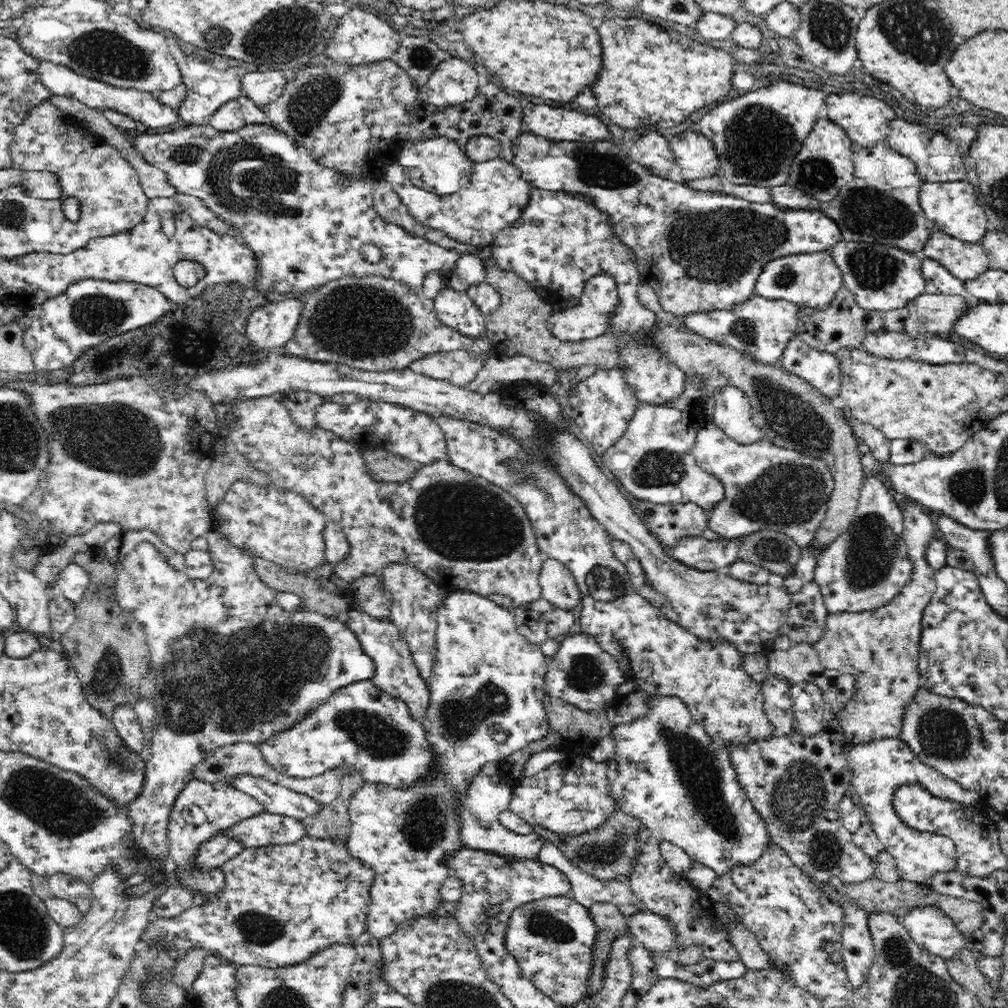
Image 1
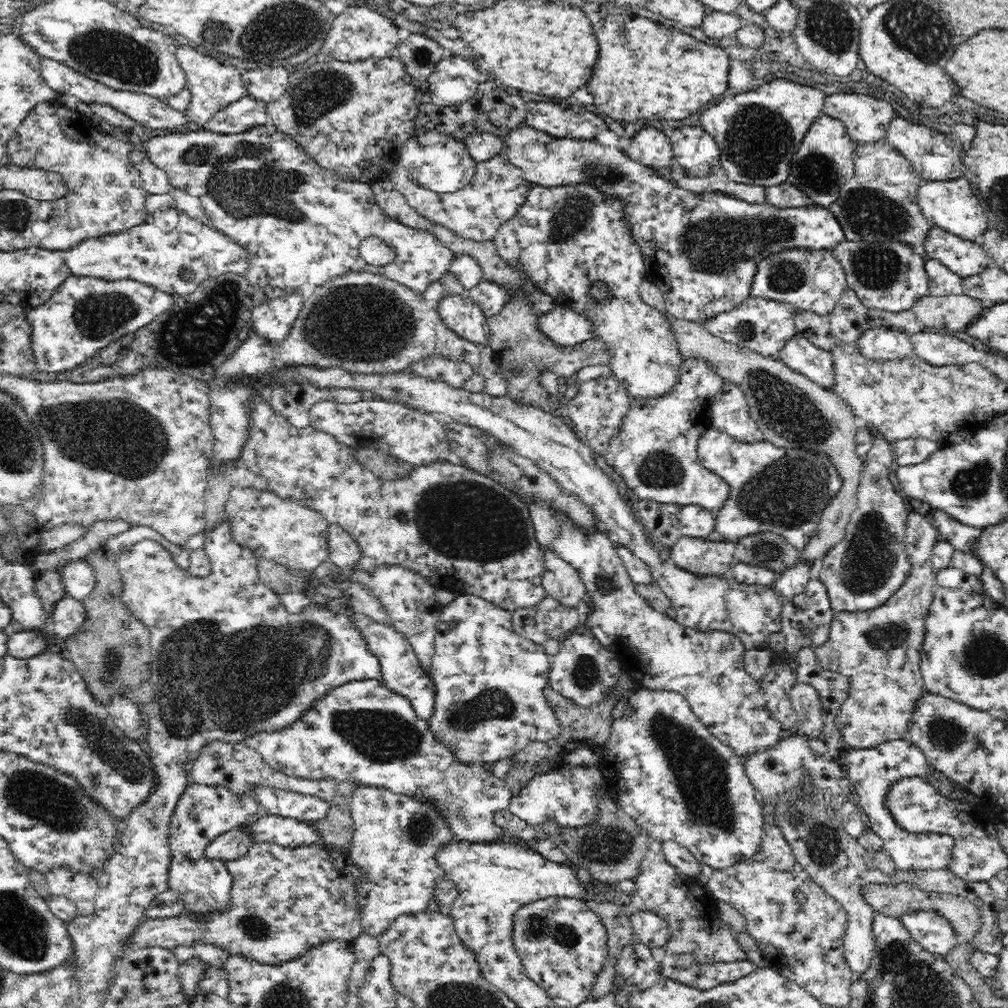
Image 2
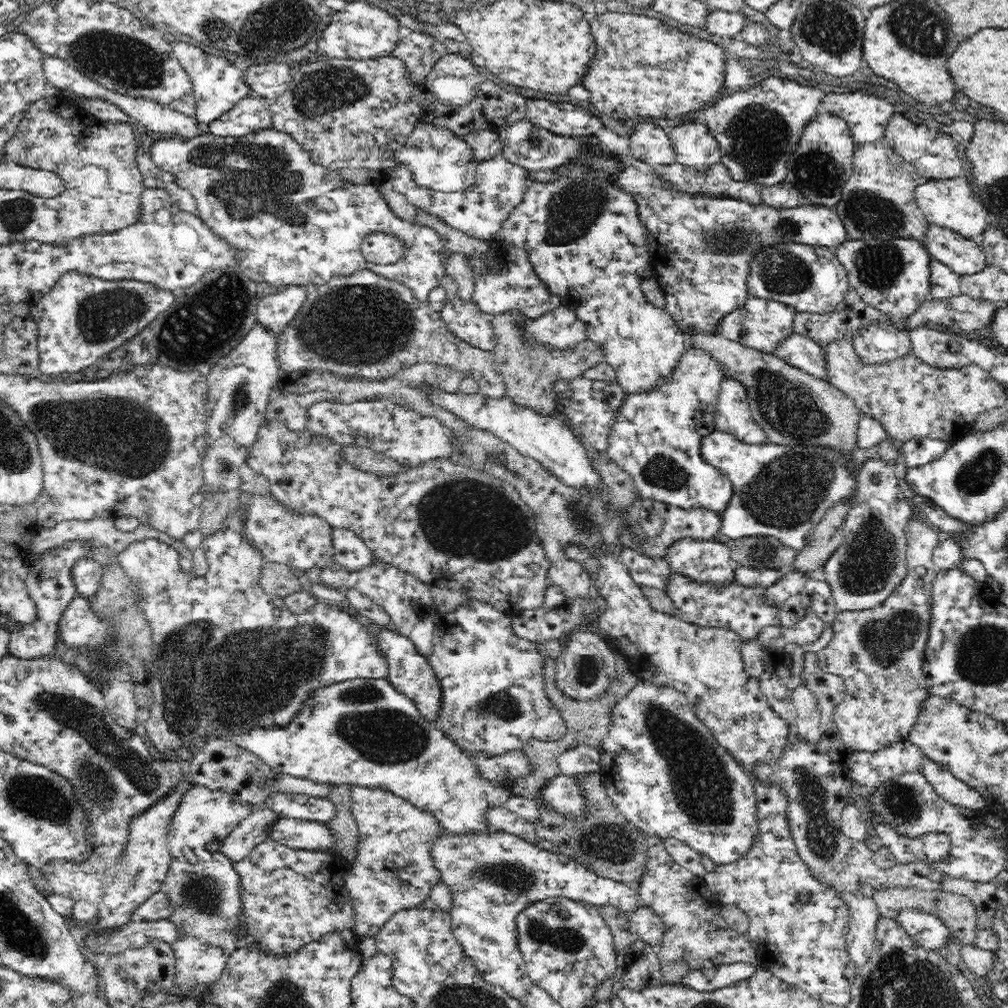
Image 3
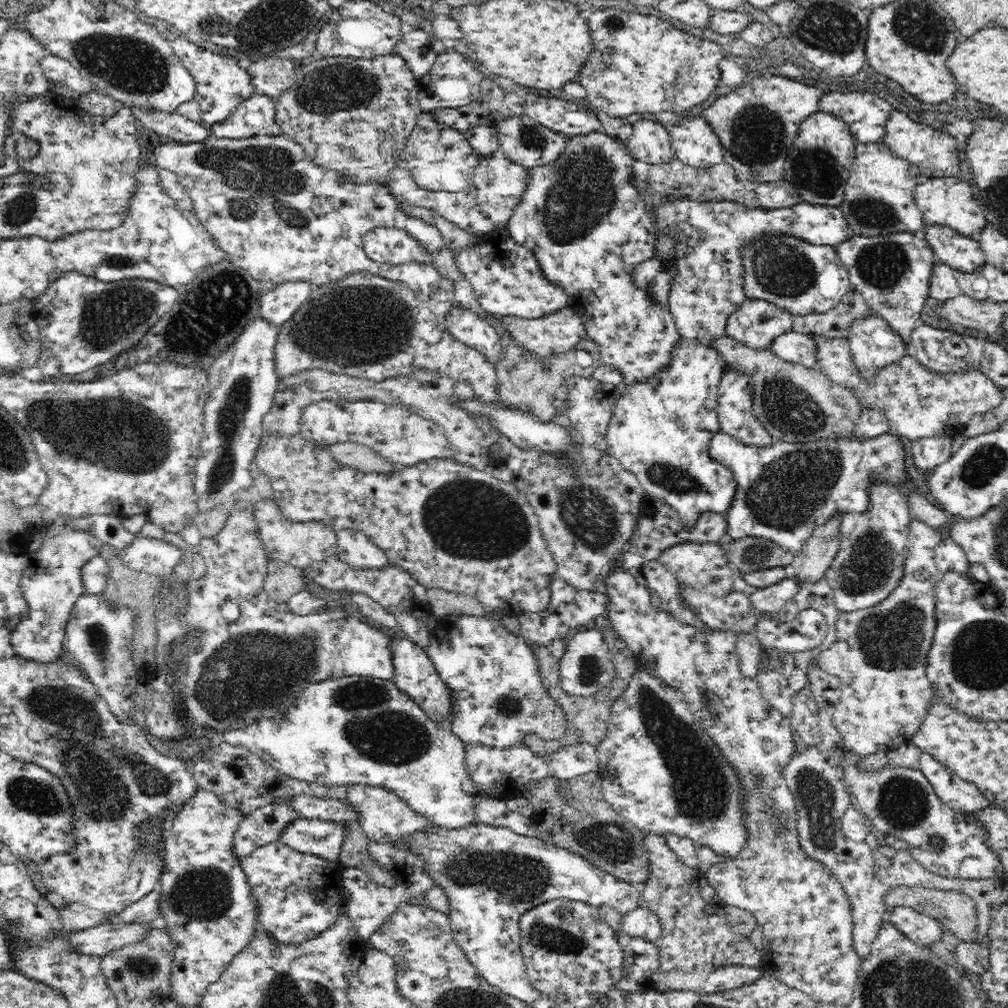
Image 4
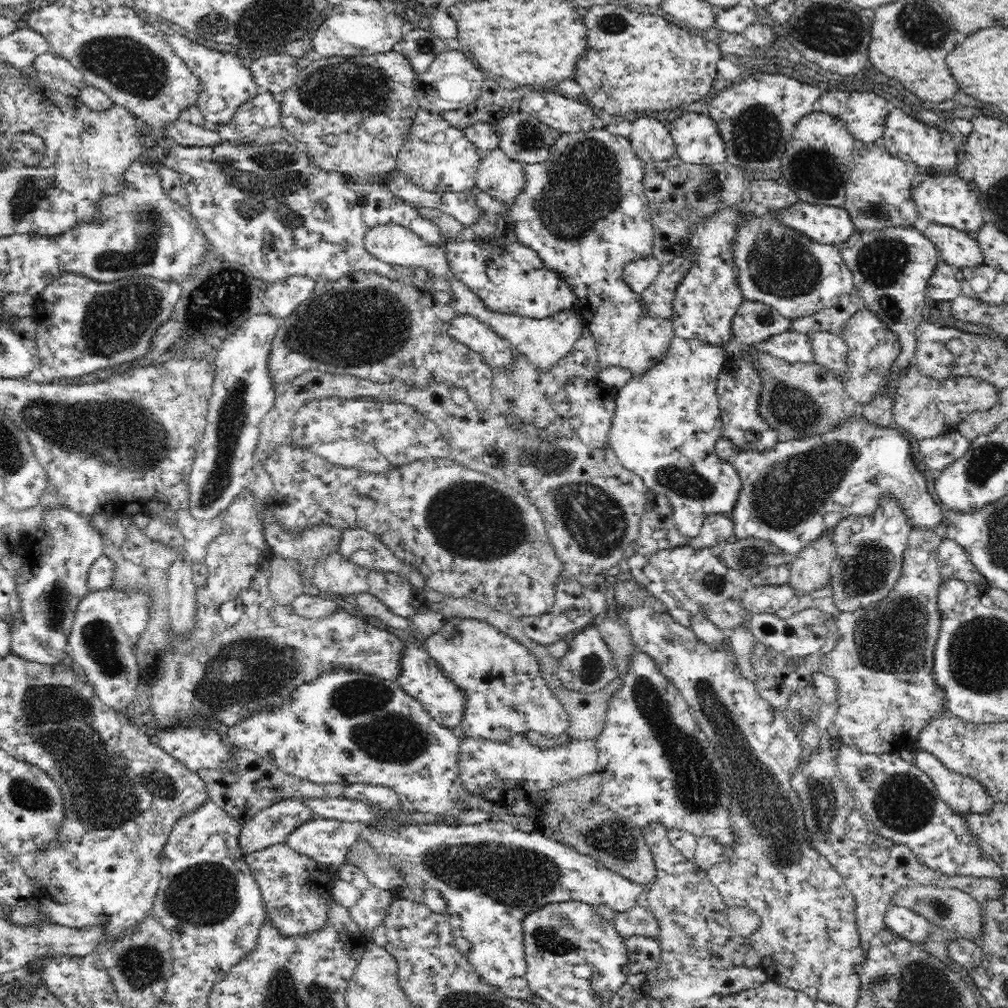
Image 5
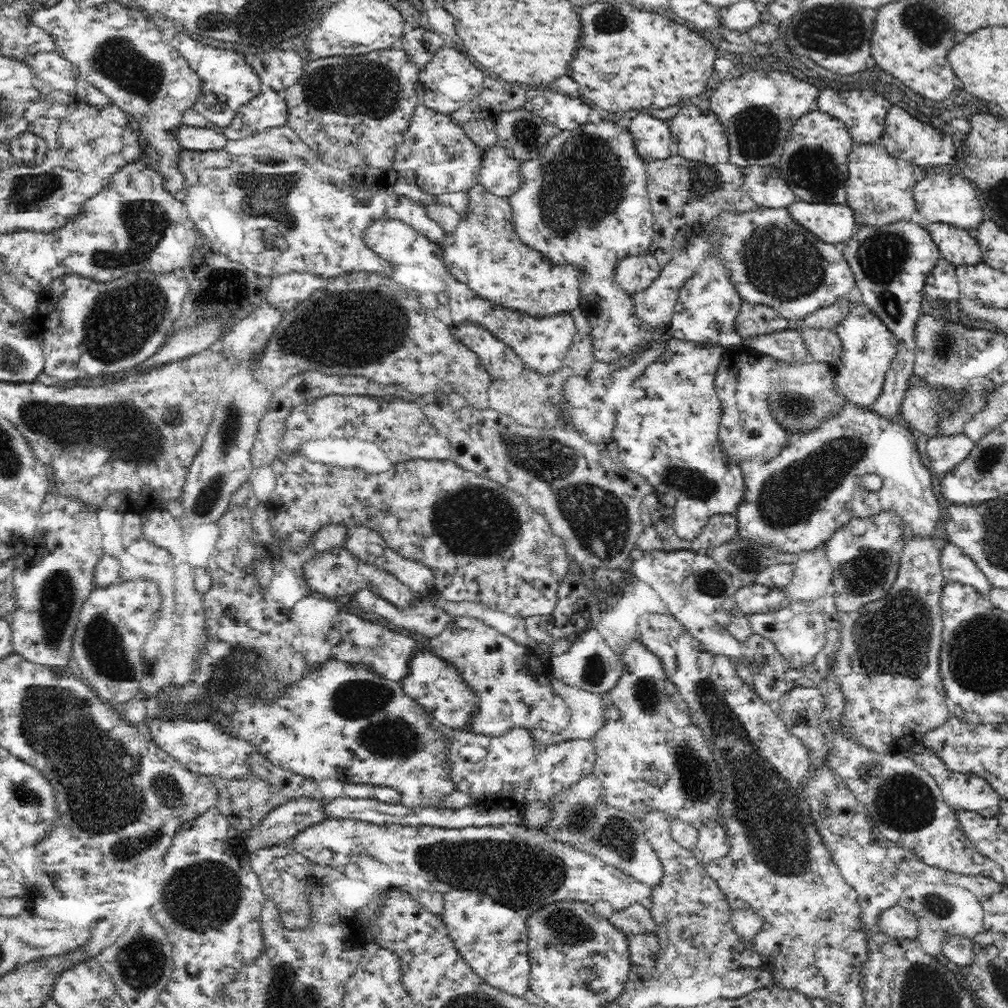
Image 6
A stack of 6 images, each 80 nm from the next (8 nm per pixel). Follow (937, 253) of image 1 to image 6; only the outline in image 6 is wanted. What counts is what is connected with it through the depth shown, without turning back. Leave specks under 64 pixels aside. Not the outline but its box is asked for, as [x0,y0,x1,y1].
[925,222,982,268]

